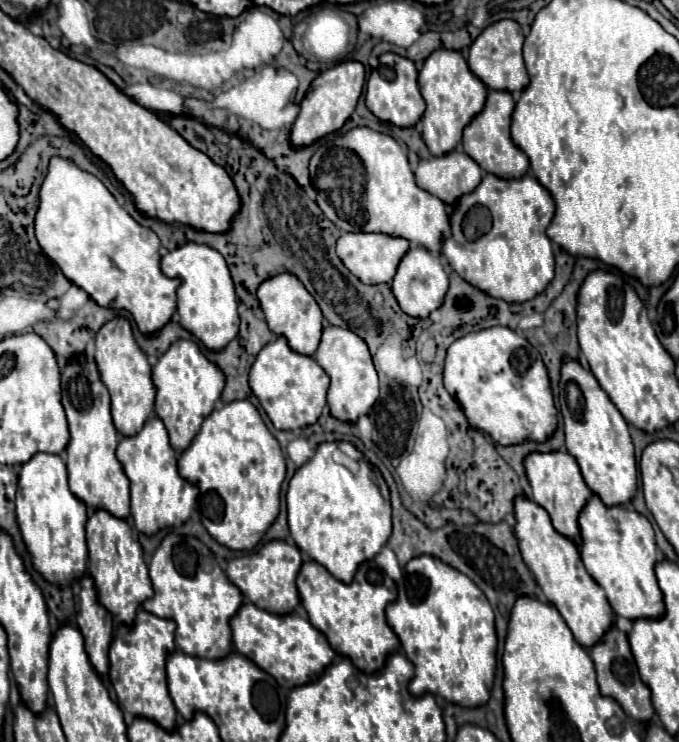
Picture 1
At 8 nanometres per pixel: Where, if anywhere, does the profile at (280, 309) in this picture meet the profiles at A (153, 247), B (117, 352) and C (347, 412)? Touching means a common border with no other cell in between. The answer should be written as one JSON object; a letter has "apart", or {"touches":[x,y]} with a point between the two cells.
{"A":"apart","B":"apart","C":{"touches":[320,338]}}

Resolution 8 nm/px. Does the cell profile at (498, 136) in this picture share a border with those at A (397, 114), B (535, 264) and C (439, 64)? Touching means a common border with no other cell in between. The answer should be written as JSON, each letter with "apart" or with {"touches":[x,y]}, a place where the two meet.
{"A":"apart","B":{"touches":[506,177]},"C":{"touches":[473,117]}}

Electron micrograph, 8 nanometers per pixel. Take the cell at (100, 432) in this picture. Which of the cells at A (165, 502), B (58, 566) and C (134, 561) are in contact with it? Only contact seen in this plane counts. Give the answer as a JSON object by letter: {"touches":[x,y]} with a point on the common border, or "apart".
{"A":{"touches":[125,475]},"B":{"touches":[69,486]},"C":{"touches":[111,513]}}

